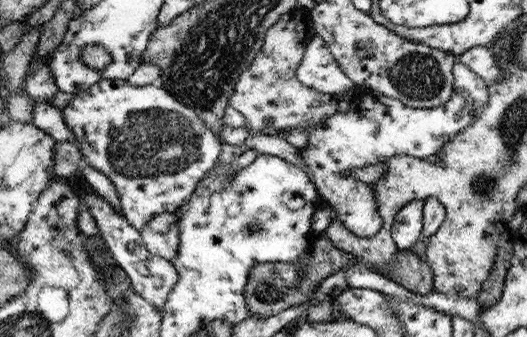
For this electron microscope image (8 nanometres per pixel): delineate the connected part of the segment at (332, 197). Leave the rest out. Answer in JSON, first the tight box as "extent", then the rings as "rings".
{"extent":[300,61,489,239],"rings":[[[459,61],[453,66],[452,71],[454,90],[450,99],[443,105],[429,109],[415,109],[405,105],[402,101],[386,96],[383,92],[369,92],[363,88],[361,91],[367,96],[367,99],[354,101],[349,111],[328,117],[308,133],[308,145],[300,149],[302,160],[314,177],[319,195],[326,205],[333,207],[336,218],[341,220],[341,223],[349,231],[359,237],[369,239],[381,229],[382,217],[374,200],[372,183],[365,183],[350,177],[346,173],[347,170],[383,163],[387,158],[401,154],[427,160],[429,155],[439,153],[448,144],[448,141],[451,141],[462,129],[469,127],[485,109],[489,97],[488,85],[485,81]]]}

